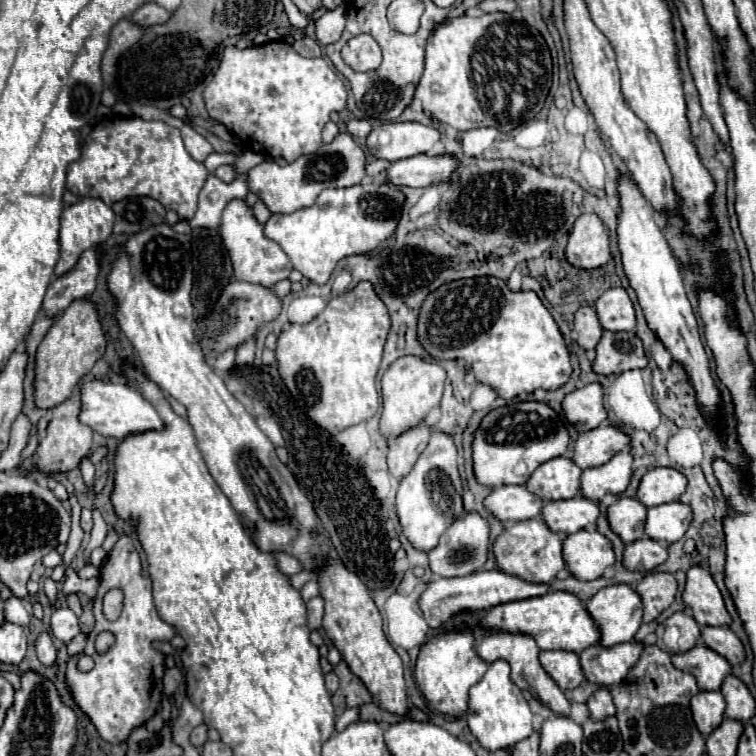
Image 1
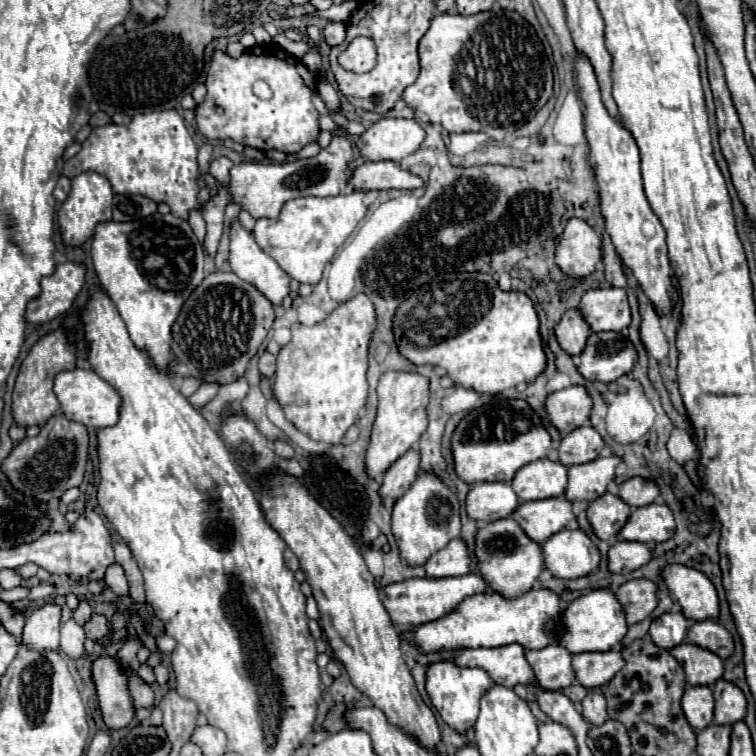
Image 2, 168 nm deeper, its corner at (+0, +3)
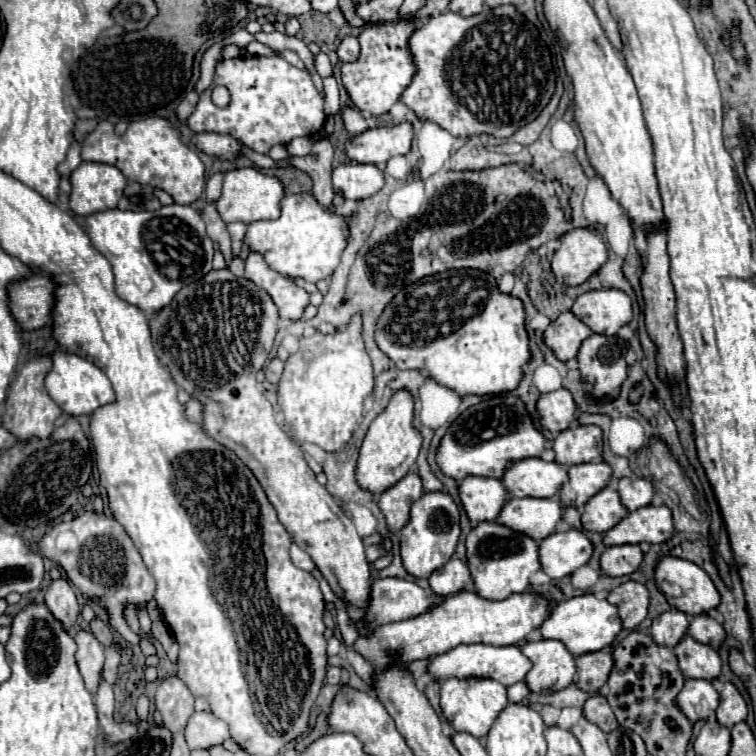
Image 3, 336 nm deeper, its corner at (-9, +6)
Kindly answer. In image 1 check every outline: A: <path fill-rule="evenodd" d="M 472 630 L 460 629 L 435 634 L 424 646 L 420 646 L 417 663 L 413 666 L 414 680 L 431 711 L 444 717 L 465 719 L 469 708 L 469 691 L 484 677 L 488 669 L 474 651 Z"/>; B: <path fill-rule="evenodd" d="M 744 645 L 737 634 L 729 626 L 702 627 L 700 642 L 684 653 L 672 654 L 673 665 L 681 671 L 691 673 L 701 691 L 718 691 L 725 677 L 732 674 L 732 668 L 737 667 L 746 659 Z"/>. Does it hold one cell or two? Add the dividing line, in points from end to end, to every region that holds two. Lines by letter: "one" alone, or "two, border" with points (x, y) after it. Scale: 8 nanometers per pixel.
A: one
B: two, border (700, 642), (723, 656), (733, 666)

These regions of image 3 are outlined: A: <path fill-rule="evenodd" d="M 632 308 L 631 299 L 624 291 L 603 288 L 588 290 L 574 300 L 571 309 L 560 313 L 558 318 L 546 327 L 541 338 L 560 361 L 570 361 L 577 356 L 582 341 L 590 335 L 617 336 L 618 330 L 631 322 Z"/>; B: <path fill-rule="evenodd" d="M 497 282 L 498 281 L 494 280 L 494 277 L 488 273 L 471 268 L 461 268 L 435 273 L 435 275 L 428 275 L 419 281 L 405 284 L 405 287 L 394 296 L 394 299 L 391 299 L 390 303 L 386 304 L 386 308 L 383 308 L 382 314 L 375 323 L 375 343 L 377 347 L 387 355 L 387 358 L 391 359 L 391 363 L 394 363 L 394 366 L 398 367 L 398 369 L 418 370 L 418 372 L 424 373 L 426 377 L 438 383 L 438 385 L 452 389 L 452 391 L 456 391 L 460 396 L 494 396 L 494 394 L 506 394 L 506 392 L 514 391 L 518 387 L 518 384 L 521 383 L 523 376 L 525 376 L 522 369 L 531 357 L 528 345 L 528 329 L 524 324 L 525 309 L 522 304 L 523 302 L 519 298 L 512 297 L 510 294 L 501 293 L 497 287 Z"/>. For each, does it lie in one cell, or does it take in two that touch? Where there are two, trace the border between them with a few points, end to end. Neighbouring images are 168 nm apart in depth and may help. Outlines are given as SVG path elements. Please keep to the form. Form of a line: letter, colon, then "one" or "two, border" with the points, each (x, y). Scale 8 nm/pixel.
A: two, border (569, 309), (581, 320), (593, 333)
B: one

